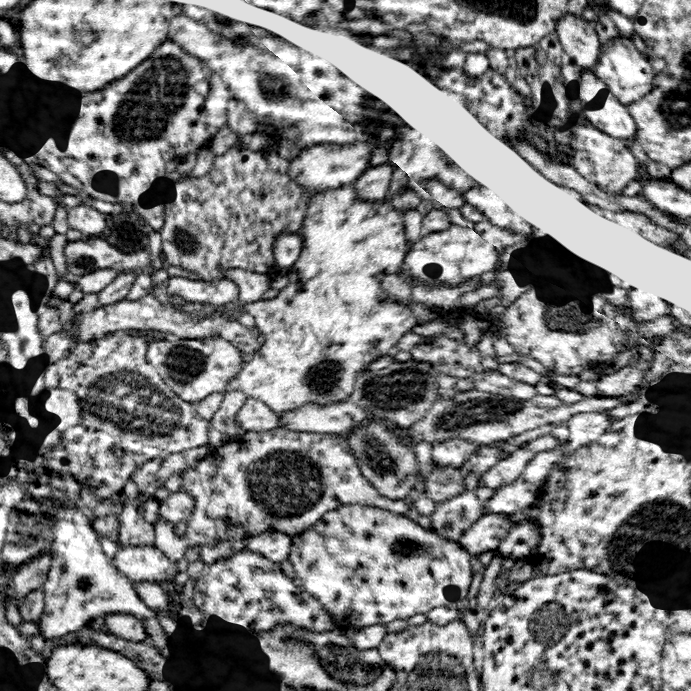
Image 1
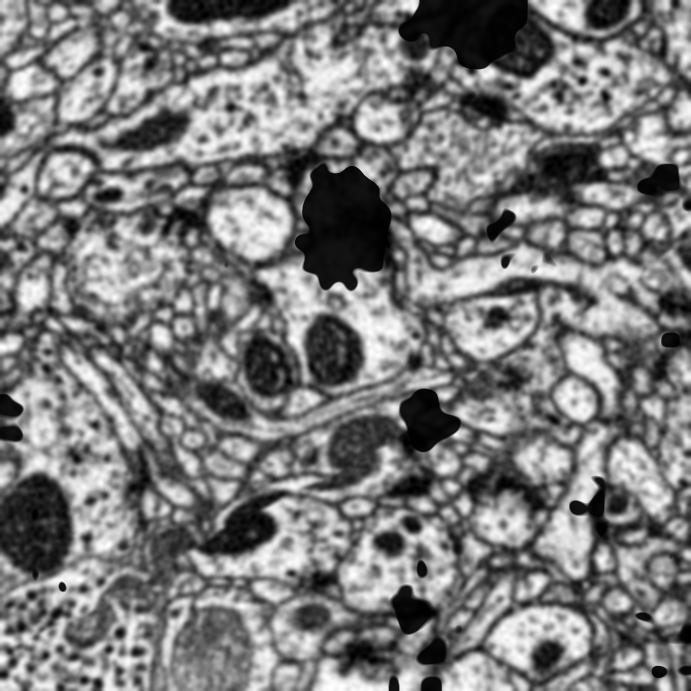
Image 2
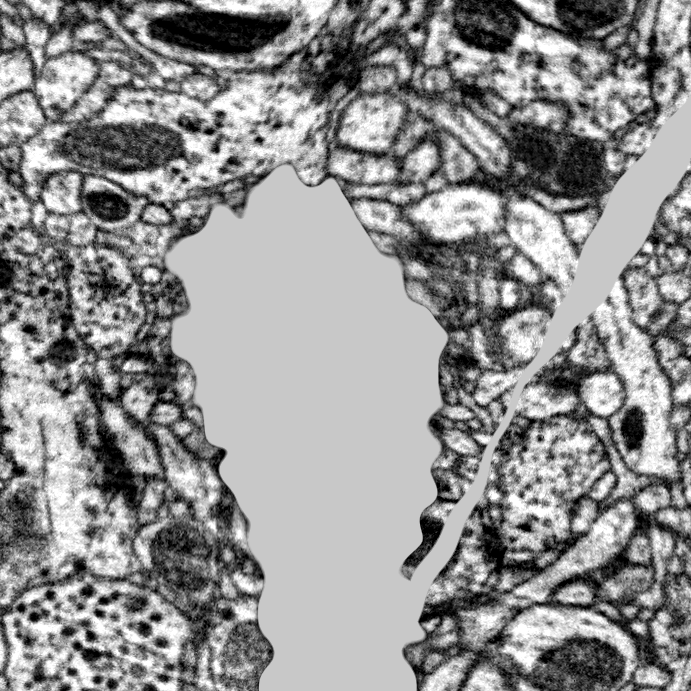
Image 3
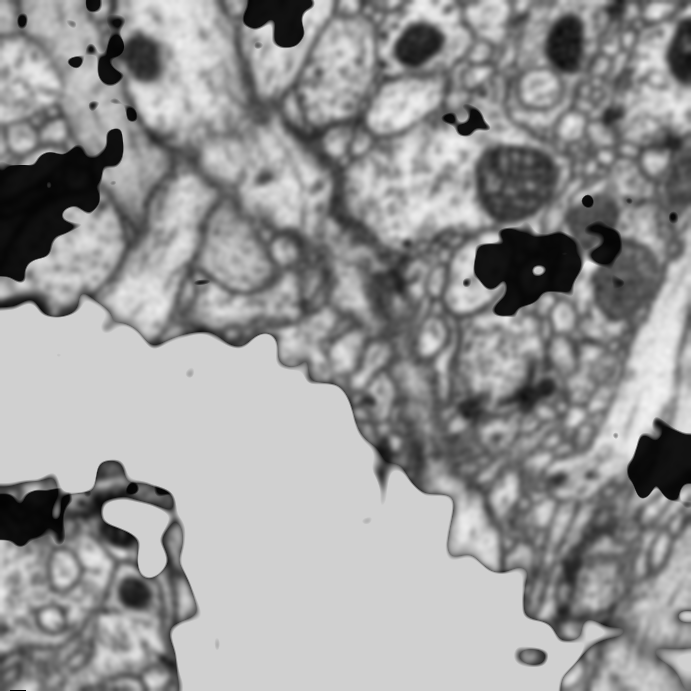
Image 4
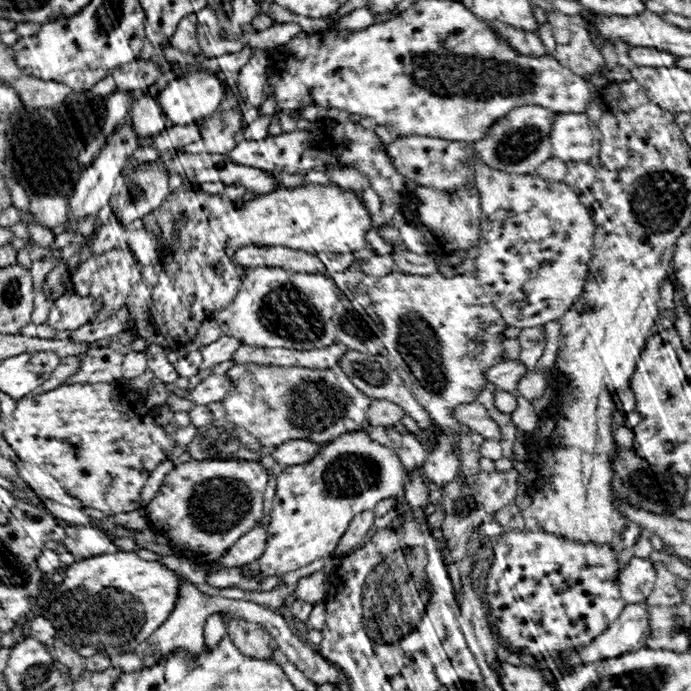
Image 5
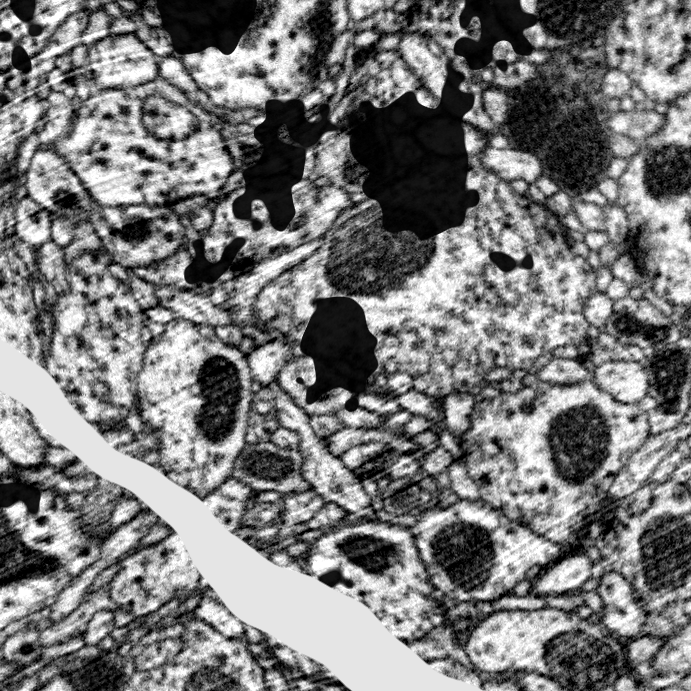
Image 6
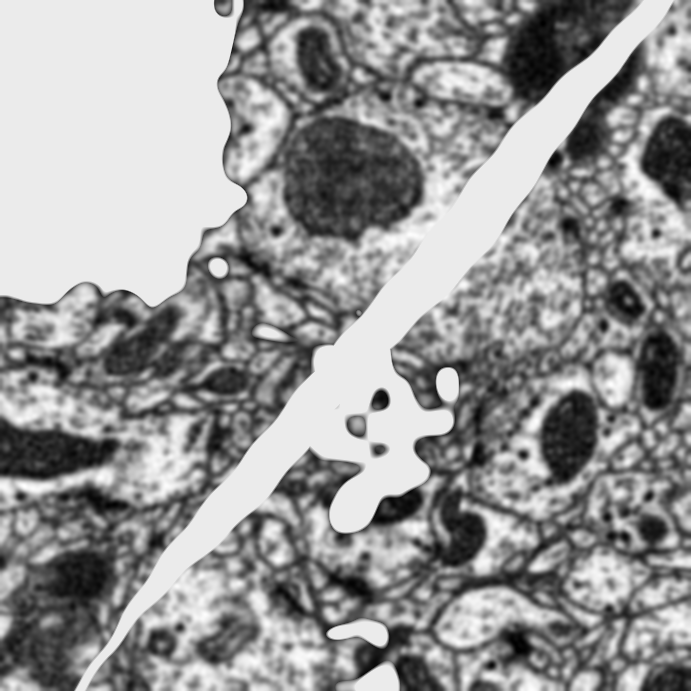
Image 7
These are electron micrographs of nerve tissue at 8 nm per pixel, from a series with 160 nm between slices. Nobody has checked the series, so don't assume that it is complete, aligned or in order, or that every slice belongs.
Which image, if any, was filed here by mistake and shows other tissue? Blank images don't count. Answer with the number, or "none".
4

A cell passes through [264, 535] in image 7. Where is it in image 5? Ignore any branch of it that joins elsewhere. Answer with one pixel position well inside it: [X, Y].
[442, 467]

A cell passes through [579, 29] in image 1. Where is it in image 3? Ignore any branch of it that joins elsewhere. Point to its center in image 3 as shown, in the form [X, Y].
[10, 72]

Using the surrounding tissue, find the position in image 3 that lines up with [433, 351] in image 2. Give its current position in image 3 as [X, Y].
[445, 368]

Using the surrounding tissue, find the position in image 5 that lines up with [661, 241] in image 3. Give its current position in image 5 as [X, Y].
[5, 217]

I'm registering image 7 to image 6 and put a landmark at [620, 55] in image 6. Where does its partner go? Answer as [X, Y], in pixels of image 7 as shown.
[643, 59]

